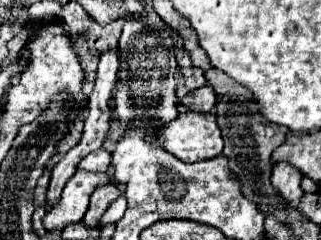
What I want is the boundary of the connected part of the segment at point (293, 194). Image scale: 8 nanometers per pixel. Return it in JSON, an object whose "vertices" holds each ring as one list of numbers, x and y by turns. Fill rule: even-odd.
{"vertices":[[278,162,272,170,272,184,276,186,276,190,280,192,280,196,284,196,284,200,288,202,300,202,302,198,302,188,300,188,300,170,296,170,292,164,288,162]]}

